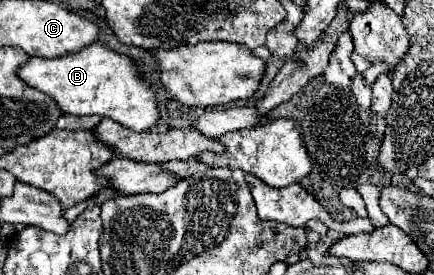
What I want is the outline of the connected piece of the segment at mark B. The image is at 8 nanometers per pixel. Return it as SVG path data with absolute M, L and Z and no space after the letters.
M91 44L71 56L59 56L51 60L31 58L19 68L21 80L29 86L55 98L65 114L91 116L99 114L111 118L135 132L149 130L159 120L159 104L153 86L143 78L133 58L105 48L103 44Z

